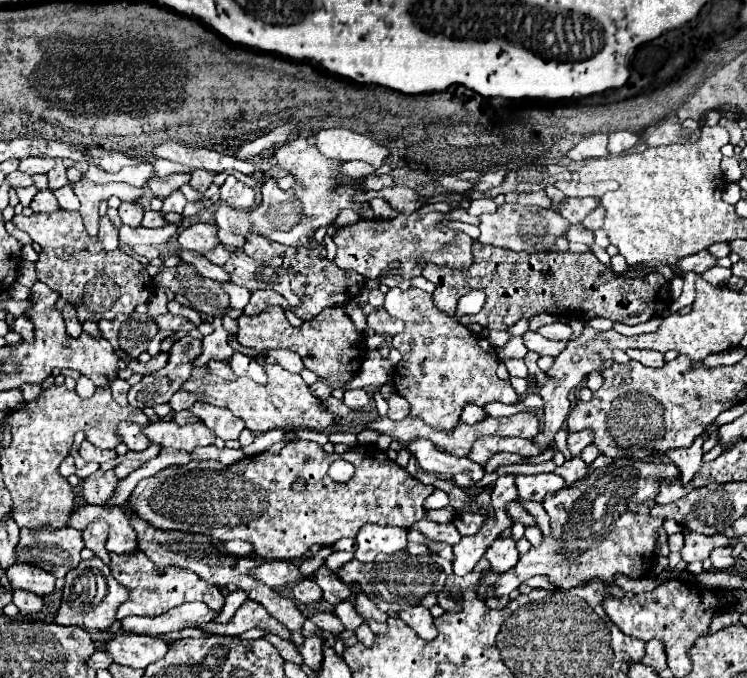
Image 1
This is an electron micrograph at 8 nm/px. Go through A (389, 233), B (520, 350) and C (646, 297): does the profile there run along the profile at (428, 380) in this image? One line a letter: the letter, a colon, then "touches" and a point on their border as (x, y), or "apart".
A: touches (400, 288)
B: touches (497, 356)
C: touches (439, 307)

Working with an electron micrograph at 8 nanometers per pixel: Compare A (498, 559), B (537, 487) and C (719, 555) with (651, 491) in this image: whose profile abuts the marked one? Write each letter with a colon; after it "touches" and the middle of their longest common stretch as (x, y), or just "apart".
A: touches (506, 571)
B: touches (552, 492)
C: apart

